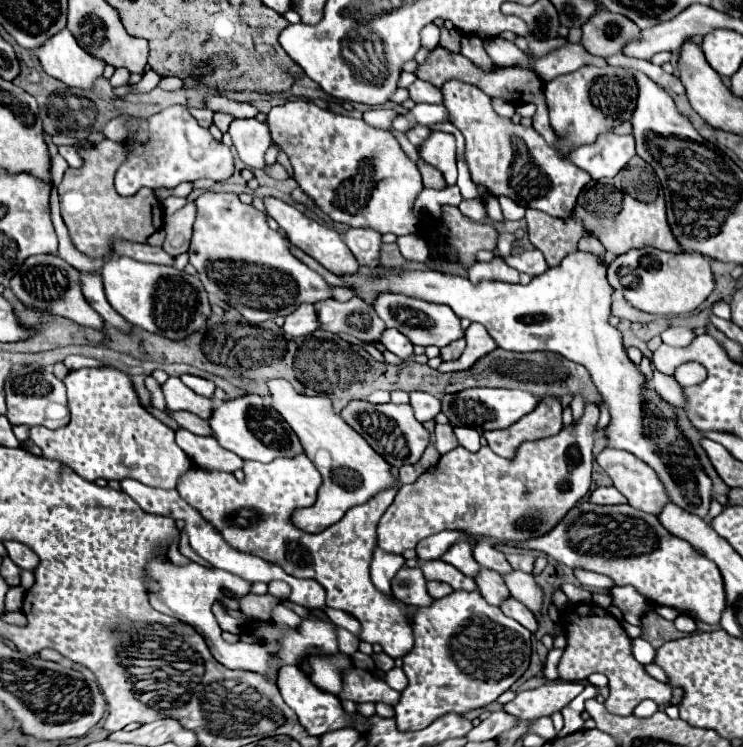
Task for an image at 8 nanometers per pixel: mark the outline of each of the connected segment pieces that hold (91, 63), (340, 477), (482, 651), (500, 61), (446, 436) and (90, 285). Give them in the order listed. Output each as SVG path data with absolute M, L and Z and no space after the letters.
M69 29L59 31L35 53L47 75L75 89L93 89L105 71L105 63L81 49Z
M273 379L267 385L273 395L275 409L297 433L305 455L313 461L313 465L323 475L323 485L319 489L319 497L315 505L307 509L297 509L293 513L293 523L299 529L307 533L319 533L329 525L337 523L349 507L361 505L369 501L375 493L381 493L389 485L393 485L391 465L381 455L377 455L369 447L369 443L333 411L331 401L325 395L297 393L291 387L291 383L285 379Z
M479 589L473 593L453 591L443 599L435 599L431 607L415 607L411 613L411 629L415 645L411 653L403 657L403 671L409 679L409 685L395 705L395 719L401 731L423 729L437 717L451 711L463 715L471 709L485 707L503 691L507 691L529 667L531 633L521 623L501 613L499 607L485 603Z
M493 37L489 41L483 43L487 55L491 57L491 61L495 65L503 65L503 67L511 67L511 65L529 65L529 61L525 61L525 55L515 47L515 43Z
M437 423L435 425L435 447L437 447L437 451L443 455L443 453L447 453L449 449L453 449L457 445L459 443L457 443L457 437L453 433L453 427Z
M99 273L83 275L83 295L91 303L91 307L97 313L101 313L101 317L109 325L117 325L117 329L133 329L133 325L129 325L129 321L125 321L119 313L113 313L113 307L109 305L107 297L105 297L105 289L103 289L103 281L101 281Z

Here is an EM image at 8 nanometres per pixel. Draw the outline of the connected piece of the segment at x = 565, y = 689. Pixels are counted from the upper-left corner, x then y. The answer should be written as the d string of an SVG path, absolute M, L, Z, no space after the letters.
M555 681L549 685L541 685L537 689L531 691L523 691L517 693L517 697L507 703L503 709L515 717L519 717L519 721L527 721L527 719L535 719L541 715L551 715L555 711L561 711L565 705L569 705L581 691L583 691L583 683L581 681Z

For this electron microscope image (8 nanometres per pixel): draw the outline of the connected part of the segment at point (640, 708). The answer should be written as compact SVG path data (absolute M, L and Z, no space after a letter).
M645 699L645 701L641 701L641 703L633 709L633 715L637 715L637 717L649 717L649 715L653 715L657 709L659 709L659 705L655 705L655 701Z

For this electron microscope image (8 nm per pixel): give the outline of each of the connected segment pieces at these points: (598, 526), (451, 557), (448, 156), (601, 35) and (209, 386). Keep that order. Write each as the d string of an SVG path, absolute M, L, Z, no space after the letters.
M579 501L549 533L523 543L505 543L519 549L535 549L557 563L597 571L613 579L615 585L635 587L651 605L667 605L693 613L697 621L719 625L725 611L725 583L713 561L701 557L687 541L673 537L655 515L625 505L595 505Z
M467 541L455 543L441 559L447 561L449 565L457 567L461 573L465 573L469 577L475 577L481 571L481 565L477 565L477 561L473 557L473 547Z
M433 131L431 137L425 139L419 151L421 159L437 167L447 185L455 185L457 181L457 165L455 165L455 135L443 133L443 131Z
M599 7L597 13L593 13L593 19L583 25L581 45L591 55L609 57L621 53L625 45L633 41L633 37L637 37L637 33L641 33L641 29L637 29L637 25L629 21L629 17L621 17Z
M181 375L181 381L193 389L197 395L203 395L203 397L213 397L213 391L215 391L215 383L209 381L209 379L203 379L203 377L195 377L195 375Z

